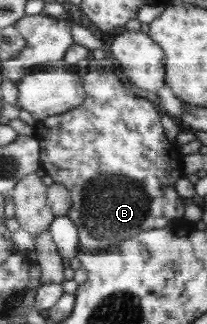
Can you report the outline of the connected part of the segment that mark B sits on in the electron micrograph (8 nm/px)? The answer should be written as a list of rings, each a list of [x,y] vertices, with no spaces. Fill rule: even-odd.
[[[94,57],[89,58],[88,72],[81,78],[83,82],[83,88],[85,88],[85,99],[79,107],[67,111],[67,113],[61,113],[58,116],[47,117],[41,121],[36,121],[34,124],[34,131],[32,136],[40,141],[40,167],[53,179],[53,183],[64,185],[69,190],[71,195],[71,207],[67,216],[74,223],[78,230],[78,248],[81,252],[90,253],[104,253],[110,249],[117,248],[123,241],[136,237],[139,233],[150,231],[151,229],[162,229],[168,227],[171,221],[181,219],[184,216],[183,198],[179,196],[177,190],[175,190],[175,183],[183,177],[183,173],[187,169],[187,164],[178,155],[177,144],[169,142],[167,136],[165,136],[165,129],[161,125],[161,108],[157,107],[153,102],[150,102],[146,98],[135,95],[121,82],[121,79],[117,77],[115,73],[114,64],[107,57],[96,59]]]

